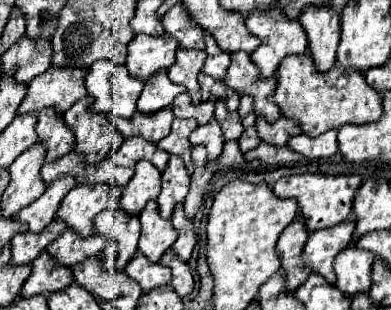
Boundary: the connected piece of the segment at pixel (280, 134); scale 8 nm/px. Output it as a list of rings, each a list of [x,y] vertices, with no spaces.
[[[280,116],[280,120],[274,124],[266,124],[266,120],[256,120],[256,128],[262,142],[276,144],[276,146],[284,146],[292,134],[302,132],[302,128],[298,128],[294,120],[286,120],[286,116]]]

